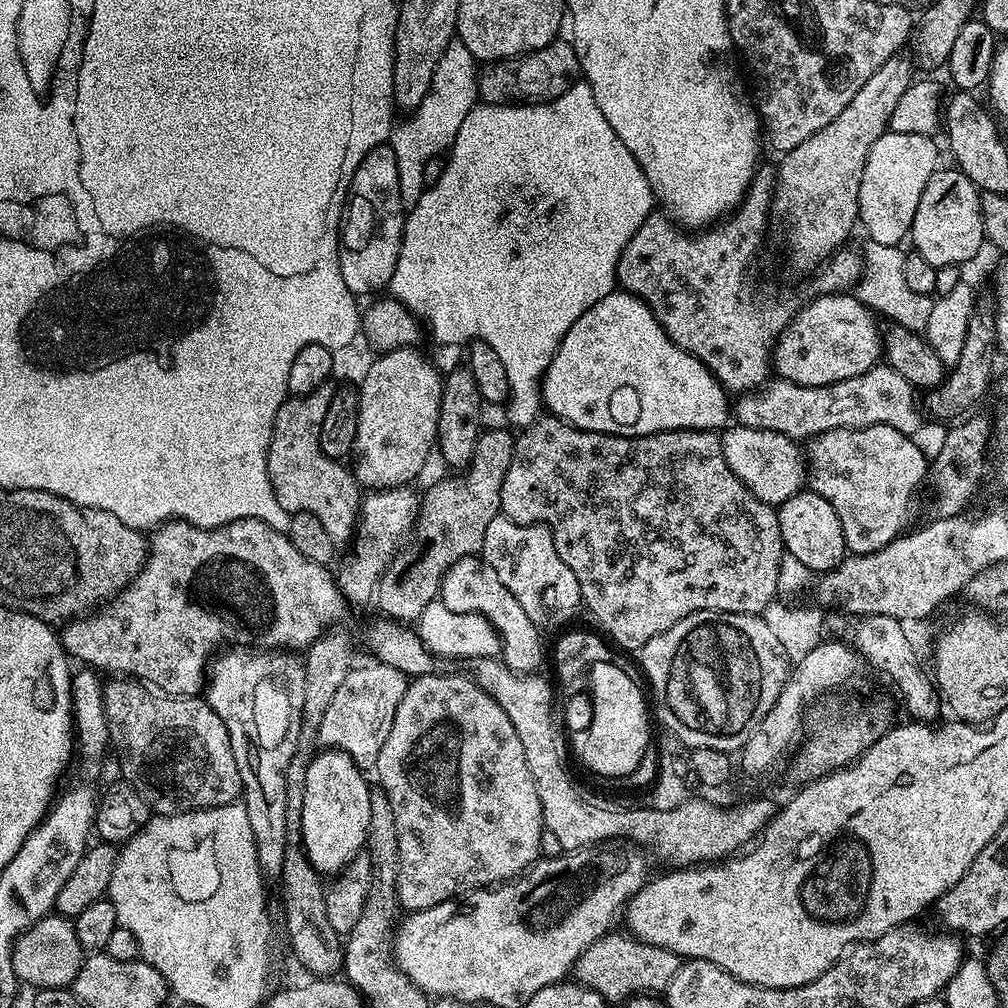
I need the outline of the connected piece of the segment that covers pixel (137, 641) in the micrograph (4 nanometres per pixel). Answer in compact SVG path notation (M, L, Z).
M173 519L171 522L159 525L151 533L150 555L144 561L144 568L136 576L136 579L116 593L107 606L101 607L91 614L84 614L79 618L67 621L59 633L60 645L64 647L64 651L73 661L81 660L84 663L81 665L87 666L89 669L101 670L100 668L105 668L108 672L114 672L110 674L121 674L126 678L135 678L137 681L147 682L159 689L161 693L169 696L195 697L205 687L206 669L213 659L212 651L215 648L247 646L252 650L304 650L307 649L308 645L325 635L331 629L328 627L343 614L344 604L346 605L344 593L340 591L340 586L336 583L333 573L331 571L328 573L328 571L329 569L325 565L302 558L302 554L298 554L298 550L294 550L294 546L288 541L285 533L266 526L266 522L261 520L235 520L222 525L220 528L206 529L194 526L187 520Z

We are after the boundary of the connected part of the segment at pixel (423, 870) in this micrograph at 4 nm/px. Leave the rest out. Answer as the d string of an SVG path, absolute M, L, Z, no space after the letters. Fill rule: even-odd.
M467 675L461 676L418 676L409 683L402 702L398 702L398 710L394 714L394 722L390 726L390 738L386 738L386 746L378 753L375 775L380 775L379 787L390 798L390 806L394 806L394 822L398 826L398 842L400 843L400 870L396 873L396 894L401 909L408 912L421 912L430 906L438 906L447 900L463 897L469 892L481 888L503 884L517 876L527 873L540 856L540 839L546 831L542 818L542 802L538 798L538 786L534 786L534 778L530 774L530 766L526 766L526 750L522 750L522 738L518 738L518 730L506 718L506 710L490 698Z

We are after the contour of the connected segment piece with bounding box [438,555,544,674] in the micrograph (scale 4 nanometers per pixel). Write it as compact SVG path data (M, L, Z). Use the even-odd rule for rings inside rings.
M479 555L464 556L448 567L440 583L438 600L451 612L477 612L486 617L500 635L500 656L504 664L510 666L510 670L532 674L539 669L536 667L544 660L544 644L540 641L541 629L534 622L530 622L526 610L518 606L518 598L514 598L514 594L510 594L510 590L502 586L496 571Z

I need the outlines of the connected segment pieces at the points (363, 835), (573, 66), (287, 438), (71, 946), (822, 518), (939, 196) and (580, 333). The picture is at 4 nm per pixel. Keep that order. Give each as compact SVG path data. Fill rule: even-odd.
M320 750L313 756L306 770L306 790L302 794L302 826L300 839L308 860L321 874L339 873L347 868L349 861L364 848L370 826L370 794L372 788L364 781L365 773L350 758L339 750Z
M556 39L538 51L508 57L487 65L479 73L478 94L485 104L544 103L560 97L580 76L580 63L569 41Z
M329 382L318 386L305 396L289 395L288 399L278 410L272 427L272 437L268 447L268 477L272 483L274 494L278 498L278 506L282 506L288 513L312 512L322 526L326 526L326 534L338 546L344 546L353 539L354 529L361 517L360 506L362 503L362 488L357 484L356 477L351 471L343 467L341 461L331 460L322 450L320 435L322 434L322 418L326 418L326 410L330 407L330 398L334 398L337 385Z
M49 914L20 933L12 946L12 965L17 981L33 984L33 989L68 988L84 965L86 953L78 942L76 925L59 914Z
M801 490L776 508L784 552L798 558L812 574L831 572L846 559L846 545L840 516L827 495Z
M943 168L933 172L930 182L926 182L922 198L918 198L918 206L914 210L910 233L911 247L937 269L951 264L964 266L986 244L980 213L980 189L959 168Z
M614 290L610 294L606 294L606 298L602 298L602 302L594 302L594 306L590 306L590 310L586 310L586 314L582 314L582 318L578 318L578 322L574 322L574 326L570 326L570 330L566 330L550 366L542 377L542 395L543 407L557 420L566 420L575 428L582 430L605 432L615 436L649 436L655 432L679 432L681 430L720 430L730 420L730 396L724 385L720 383L720 379L697 356L691 356L689 352L679 348L664 333L664 328L657 322L656 315L650 311L643 300L623 290Z

